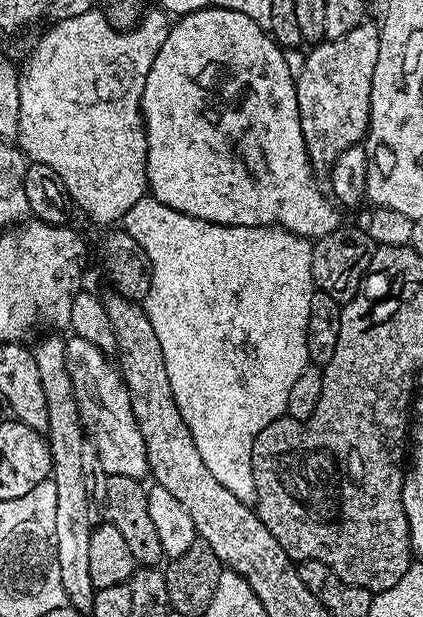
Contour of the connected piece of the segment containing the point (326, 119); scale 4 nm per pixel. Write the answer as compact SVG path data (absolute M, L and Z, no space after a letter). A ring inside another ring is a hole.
M376 22L360 23L351 33L338 39L325 39L310 46L309 56L297 75L297 115L301 125L301 142L305 145L308 162L313 165L333 164L337 155L348 147L360 144L369 130L371 81L375 77L375 61L379 61L381 28Z

